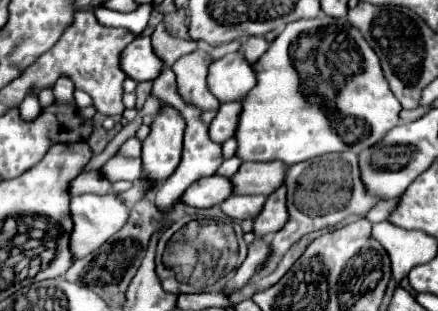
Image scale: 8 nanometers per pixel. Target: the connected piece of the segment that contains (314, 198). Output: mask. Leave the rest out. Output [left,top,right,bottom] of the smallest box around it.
[257,152,377,276]

